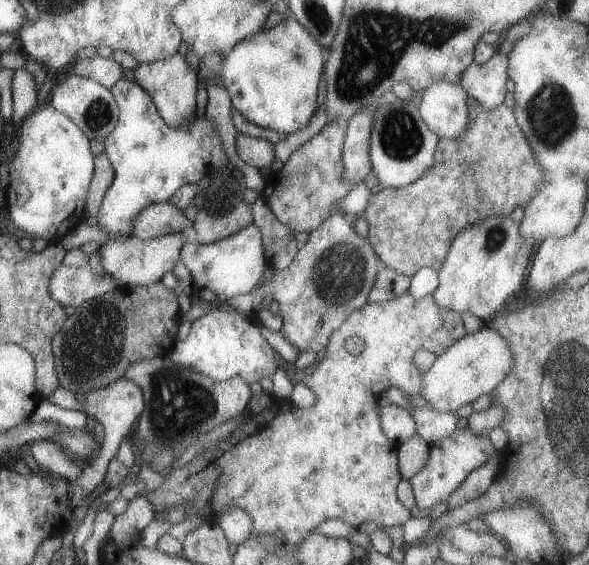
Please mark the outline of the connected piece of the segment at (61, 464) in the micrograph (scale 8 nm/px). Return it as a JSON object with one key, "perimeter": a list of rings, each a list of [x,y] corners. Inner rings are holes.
{"perimeter":[[[46,439],[32,441],[30,444],[30,454],[34,456],[38,467],[46,473],[58,475],[64,480],[76,481],[78,475],[83,471],[82,463],[72,461],[64,455],[64,451]]]}

